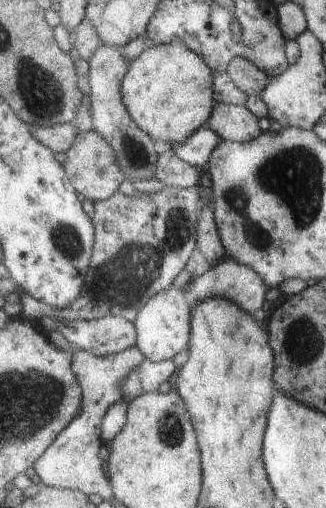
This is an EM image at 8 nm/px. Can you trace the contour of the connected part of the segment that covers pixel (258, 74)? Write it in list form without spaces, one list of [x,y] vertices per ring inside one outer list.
[[[236,57],[230,65],[230,74],[235,83],[249,96],[263,95],[272,77],[250,59]]]

